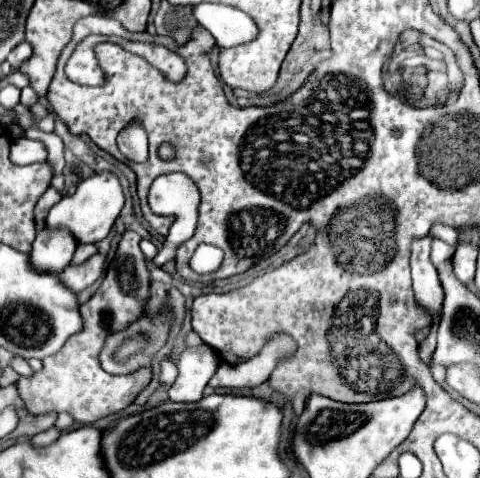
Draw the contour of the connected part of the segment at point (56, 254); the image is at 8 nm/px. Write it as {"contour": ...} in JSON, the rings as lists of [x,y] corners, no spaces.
{"contour":[[[44,227],[36,235],[30,259],[34,267],[40,267],[40,271],[60,273],[70,265],[76,247],[76,237],[64,227]]]}

